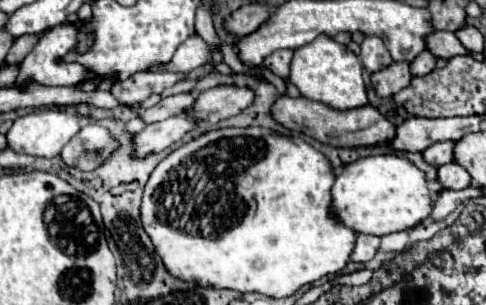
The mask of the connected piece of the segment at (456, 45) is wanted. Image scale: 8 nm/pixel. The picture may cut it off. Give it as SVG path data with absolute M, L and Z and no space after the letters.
M431 32L425 36L427 42L427 50L435 56L435 58L453 58L457 55L469 55L469 51L459 42L457 36L453 32Z

